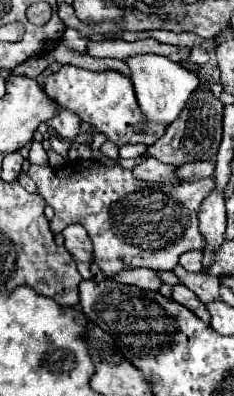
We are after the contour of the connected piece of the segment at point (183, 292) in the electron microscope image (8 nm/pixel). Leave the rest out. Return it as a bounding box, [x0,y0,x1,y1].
[172,285,210,325]

